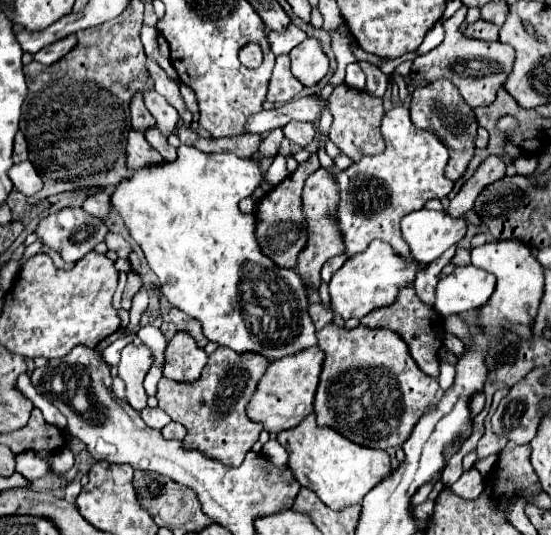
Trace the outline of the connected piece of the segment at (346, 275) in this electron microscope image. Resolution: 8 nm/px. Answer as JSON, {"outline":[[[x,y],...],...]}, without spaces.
{"outline":[[[372,241],[366,251],[348,257],[348,261],[332,275],[332,279],[328,283],[332,311],[336,315],[340,315],[344,321],[348,321],[352,317],[362,319],[372,309],[390,305],[390,303],[394,303],[400,287],[412,285],[414,275],[420,267],[424,267],[424,265],[416,263],[416,261],[408,265],[406,261],[402,261],[388,243]]]}

